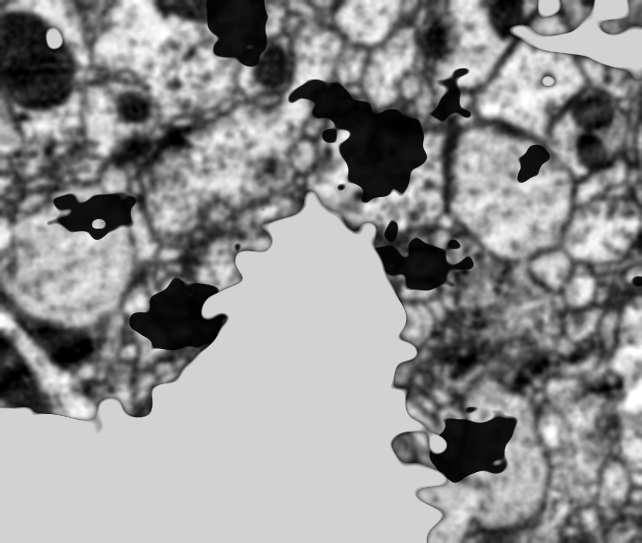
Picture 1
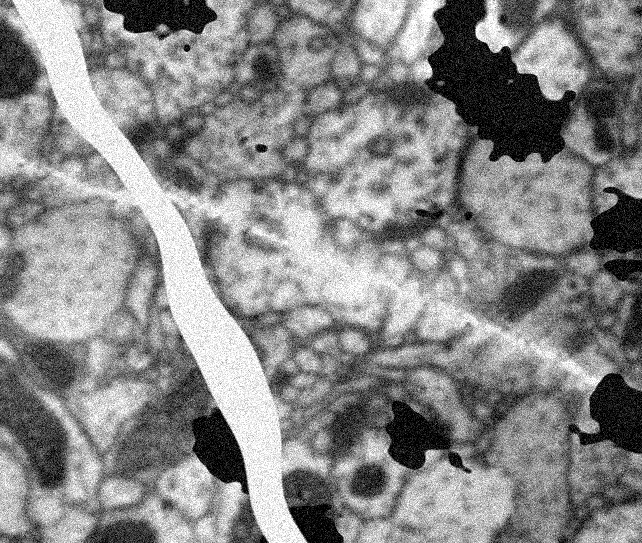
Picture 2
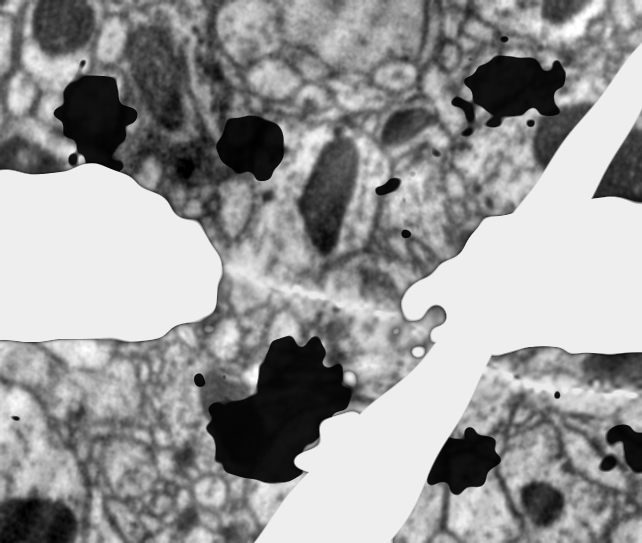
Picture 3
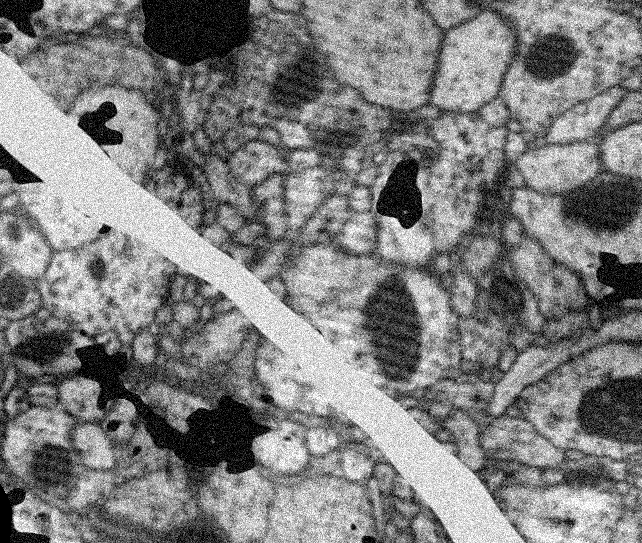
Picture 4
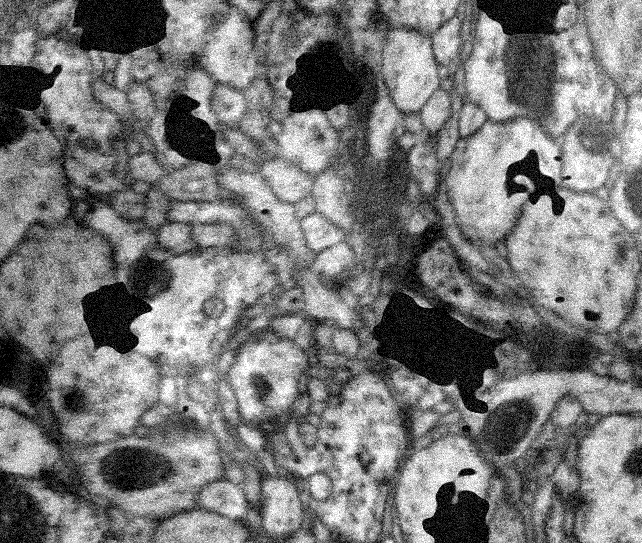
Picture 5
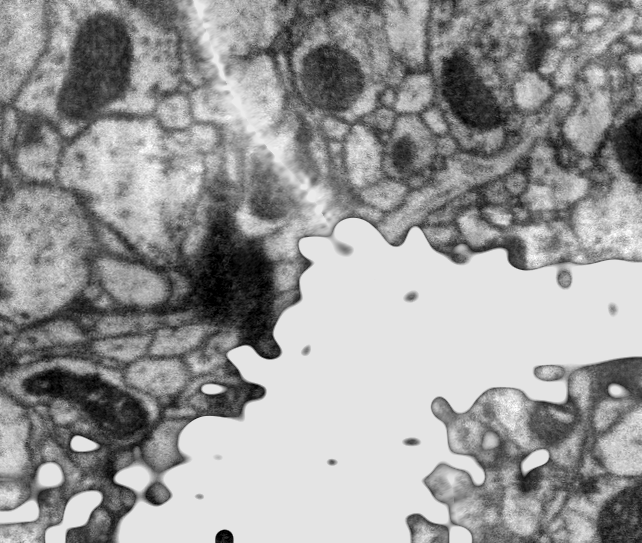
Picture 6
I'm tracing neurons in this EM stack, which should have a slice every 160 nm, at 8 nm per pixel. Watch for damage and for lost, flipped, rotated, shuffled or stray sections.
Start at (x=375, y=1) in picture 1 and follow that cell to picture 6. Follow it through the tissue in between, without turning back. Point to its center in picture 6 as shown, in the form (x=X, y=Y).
(x=256, y=94)

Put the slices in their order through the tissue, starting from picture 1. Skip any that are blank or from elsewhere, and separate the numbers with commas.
1, 2, 3, 4, 5, 6

